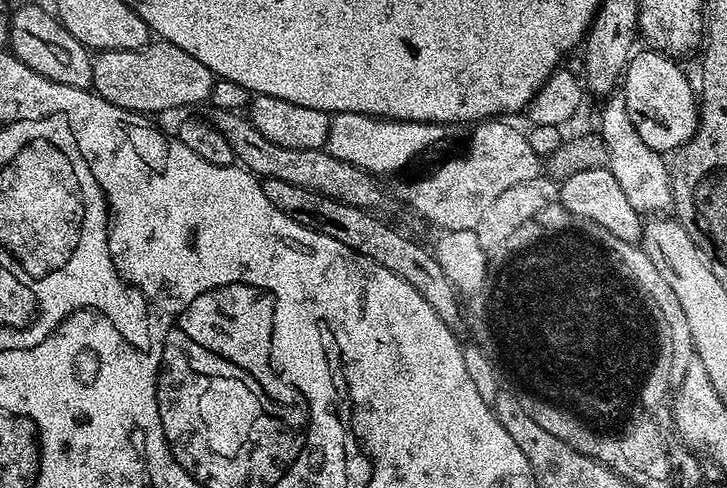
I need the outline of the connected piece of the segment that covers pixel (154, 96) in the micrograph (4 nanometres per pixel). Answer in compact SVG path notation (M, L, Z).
M159 38L153 39L146 47L139 48L138 50L122 50L121 52L101 52L92 61L92 88L95 95L99 99L104 100L109 106L114 108L123 108L125 113L140 114L136 112L168 112L171 108L188 108L191 104L200 104L209 99L212 95L212 71L206 66L202 66L202 62L198 62L198 58L194 58L194 54L186 54L186 50L182 50L178 46L174 46L168 40Z

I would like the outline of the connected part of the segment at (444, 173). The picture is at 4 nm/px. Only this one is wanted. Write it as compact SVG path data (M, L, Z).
M504 120L481 121L472 131L470 142L464 156L444 163L436 172L426 178L402 185L398 190L399 198L418 216L428 220L441 231L473 231L483 212L491 206L494 199L516 185L533 183L543 173L542 158L532 150L527 135L521 134Z

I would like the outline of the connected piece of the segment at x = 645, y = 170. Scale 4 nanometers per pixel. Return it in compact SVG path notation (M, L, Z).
M613 94L607 97L604 113L600 116L598 135L608 147L608 166L618 178L618 186L622 186L630 206L641 214L664 214L672 208L672 174L670 164L661 153L656 152L642 138L638 138L638 130L634 130L634 122L630 122L630 114L624 105L624 97Z

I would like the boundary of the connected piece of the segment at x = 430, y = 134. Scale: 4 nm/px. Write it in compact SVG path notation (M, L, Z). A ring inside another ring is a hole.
M338 112L331 117L332 125L326 151L352 163L369 174L376 172L396 172L404 168L419 152L427 150L431 144L440 140L442 132L439 124L415 124L409 120L385 120L374 116L363 116L353 112Z

